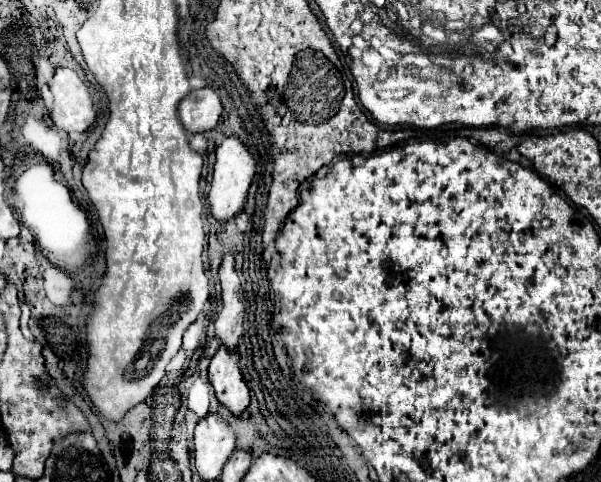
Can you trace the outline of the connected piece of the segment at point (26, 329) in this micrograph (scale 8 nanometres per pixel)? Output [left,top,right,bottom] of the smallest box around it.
[20,302,32,340]

